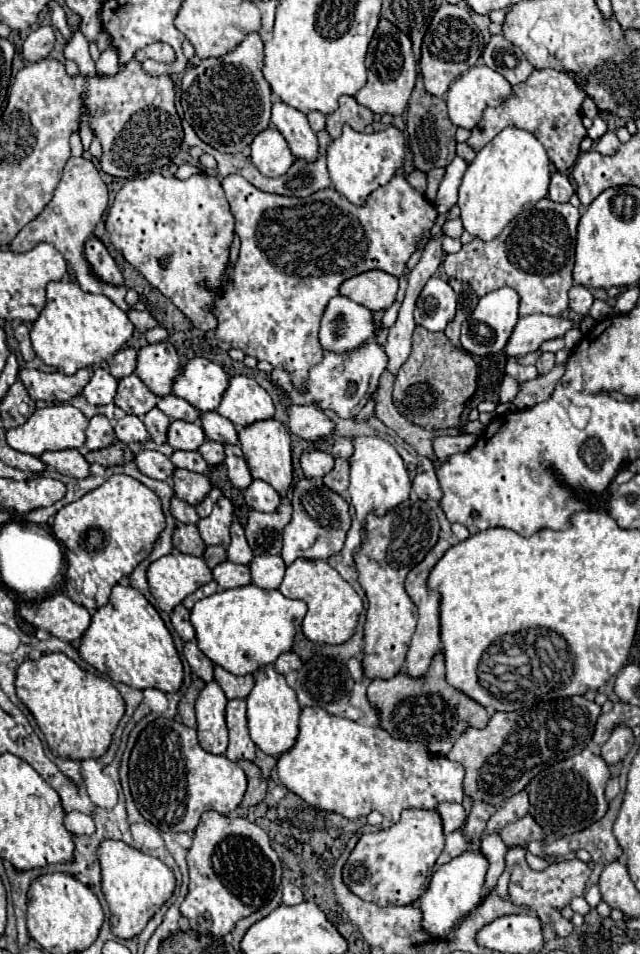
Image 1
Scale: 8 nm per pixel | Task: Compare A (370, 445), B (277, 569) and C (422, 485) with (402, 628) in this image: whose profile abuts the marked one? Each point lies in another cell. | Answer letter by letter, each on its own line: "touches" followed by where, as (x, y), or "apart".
A: touches (386, 511)
B: apart
C: touches (421, 499)

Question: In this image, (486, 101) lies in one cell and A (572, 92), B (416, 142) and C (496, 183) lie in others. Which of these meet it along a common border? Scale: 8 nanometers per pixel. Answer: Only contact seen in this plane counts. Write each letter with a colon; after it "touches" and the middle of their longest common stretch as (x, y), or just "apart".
A: touches (493, 106)
B: touches (448, 114)
C: apart

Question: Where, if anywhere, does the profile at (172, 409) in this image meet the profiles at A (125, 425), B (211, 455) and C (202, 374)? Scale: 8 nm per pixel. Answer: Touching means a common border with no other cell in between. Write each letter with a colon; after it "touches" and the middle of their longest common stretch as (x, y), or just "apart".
A: apart
B: apart
C: touches (188, 402)

